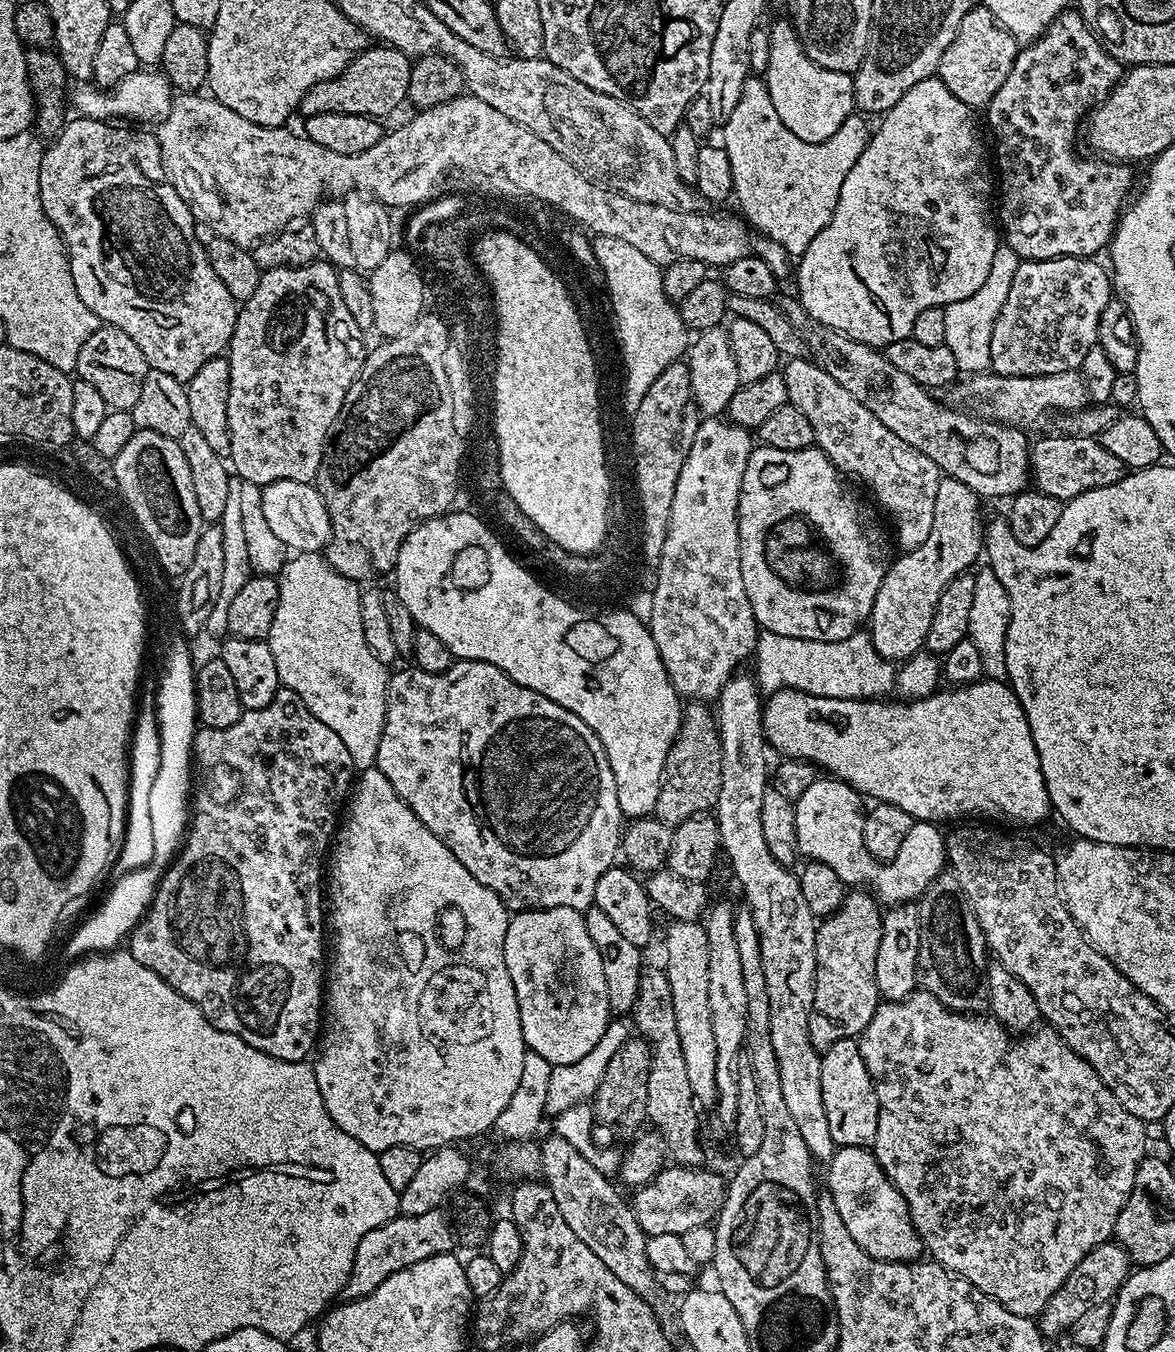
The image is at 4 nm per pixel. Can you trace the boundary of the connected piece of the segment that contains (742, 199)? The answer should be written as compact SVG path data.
M749 78L734 114L723 121L722 147L729 155L734 200L740 203L745 221L798 258L832 220L842 182L867 146L872 130L863 115L853 114L830 139L808 143L791 133L781 109L779 112L776 107L765 81Z

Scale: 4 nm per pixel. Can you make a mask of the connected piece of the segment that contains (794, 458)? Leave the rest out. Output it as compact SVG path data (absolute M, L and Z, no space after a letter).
M763 446L753 447L752 453L749 456L749 462L746 463L746 470L742 477L741 492L738 498L738 514L740 520L738 522L738 530L740 531L740 565L742 566L742 586L746 586L746 598L750 598L750 606L754 610L754 618L757 625L763 631L773 632L774 634L782 634L786 638L802 638L803 640L821 640L822 642L838 642L853 636L855 632L861 631L865 627L866 621L872 615L872 607L874 606L874 598L878 594L878 586L882 586L882 578L888 570L890 563L890 555L888 556L888 540L890 544L890 536L883 532L882 529L876 528L876 520L872 517L872 512L866 505L860 501L860 496L847 484L849 481L845 479L839 468L832 463L831 458L823 452L822 449L815 446L806 450L774 450L773 448L765 448Z

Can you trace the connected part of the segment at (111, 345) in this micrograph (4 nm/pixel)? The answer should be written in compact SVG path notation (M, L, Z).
M104 324L86 342L82 342L82 350L78 350L78 362L75 375L81 380L95 386L98 394L106 398L109 409L131 410L138 402L142 384L146 380L149 367L142 350L134 343L134 338L126 334L126 330L118 330L114 326Z

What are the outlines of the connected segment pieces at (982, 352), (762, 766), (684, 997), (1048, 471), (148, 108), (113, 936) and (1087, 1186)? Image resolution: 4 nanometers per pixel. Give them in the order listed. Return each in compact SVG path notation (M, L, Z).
M997 248L990 274L986 274L986 282L982 282L982 286L978 286L970 298L943 305L946 314L944 344L950 354L954 354L954 362L958 362L961 373L984 374L991 369L990 334L994 334L994 322L998 322L998 314L1002 314L1002 306L1006 306L1006 298L1010 298L1010 286L1014 286L1014 274L1018 274L1021 259L1013 248Z
M737 674L731 676L724 689L720 691L718 697L719 704L718 727L720 730L720 749L722 750L722 786L718 790L714 819L720 828L720 847L723 855L728 855L728 860L732 863L732 872L736 875L736 880L740 883L740 888L744 891L745 898L748 899L746 911L754 918L754 926L758 930L758 938L762 946L762 970L766 970L766 990L770 994L770 1042L774 1042L774 1054L778 1058L778 1074L782 1074L782 1095L786 1098L786 1106L790 1109L790 1114L794 1118L794 1122L798 1126L798 1130L801 1132L806 1146L810 1150L813 1161L820 1162L821 1160L821 1162L827 1162L831 1160L832 1153L836 1151L838 1146L830 1138L830 1126L826 1123L826 1106L822 1106L821 1053L814 1043L813 1029L808 1029L808 1023L814 1020L812 1003L814 1002L814 990L816 989L816 929L818 927L818 918L810 910L810 906L806 906L806 898L802 898L802 886L800 885L799 875L792 868L783 868L781 866L778 858L774 858L774 854L770 854L770 849L766 846L766 837L762 835L762 794L766 794L766 790L770 786L770 764L768 768L769 749L766 747L766 741L764 739L764 704L762 703L761 689L751 675L743 676L743 674Z
M672 920L664 932L664 952L668 955L666 973L674 1002L674 1017L686 1062L690 1089L695 1103L715 1105L718 1082L718 1046L714 1043L714 1025L710 1023L710 942L706 942L703 923Z
M1044 436L1033 443L1029 453L1029 467L1037 491L1058 498L1061 502L1086 494L1088 488L1113 485L1127 475L1128 469L1120 458L1111 454L1095 436Z
M141 70L122 78L120 84L115 84L113 88L102 88L92 82L80 82L75 85L76 89L71 89L70 104L77 108L81 117L90 120L103 120L105 122L136 122L141 120L141 125L152 126L163 120L165 114L170 110L174 99L174 89L172 84L165 78L163 72L159 70Z
M151 860L146 866L138 866L138 870L130 870L125 876L117 875L116 885L108 892L108 897L100 904L97 912L92 912L76 928L76 933L68 940L64 952L71 958L83 958L89 954L113 951L117 946L123 945L136 928L144 911L156 893L157 882L164 876L165 868L156 868L156 863Z
M923 990L913 992L904 1000L880 1003L874 1018L870 1018L870 1026L866 1026L866 1030L860 1033L858 1043L862 1062L866 1062L866 1070L876 1083L880 1107L878 1134L874 1145L876 1161L902 1194L910 1210L912 1225L920 1235L927 1255L932 1255L929 1257L935 1263L969 1280L979 1292L1010 1310L1010 1314L1039 1317L1051 1295L1066 1282L1066 1278L1070 1277L1070 1272L1082 1262L1082 1258L1098 1245L1109 1243L1113 1239L1115 1220L1130 1198L1138 1166L1144 1163L1145 1121L1130 1114L1130 1110L1126 1110L1122 1102L1114 1098L1102 1078L1098 1078L1094 1066L1074 1054L1074 1050L1070 1050L1067 1042L1054 1029L1040 1026L1017 1038L991 1015L952 1012L941 1000L934 998L934 994Z

